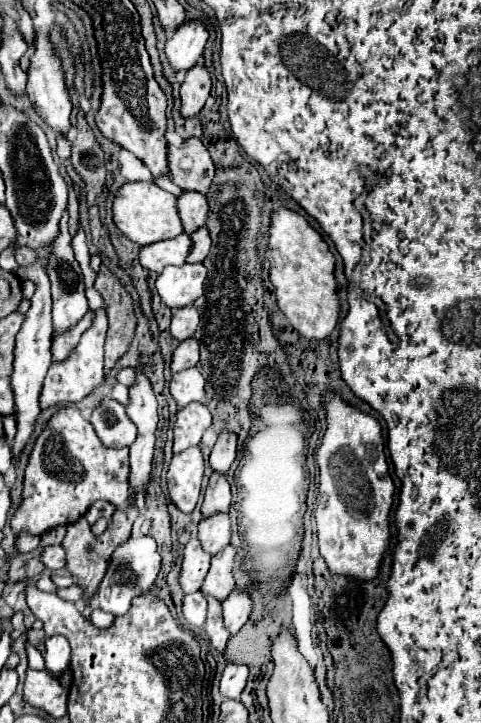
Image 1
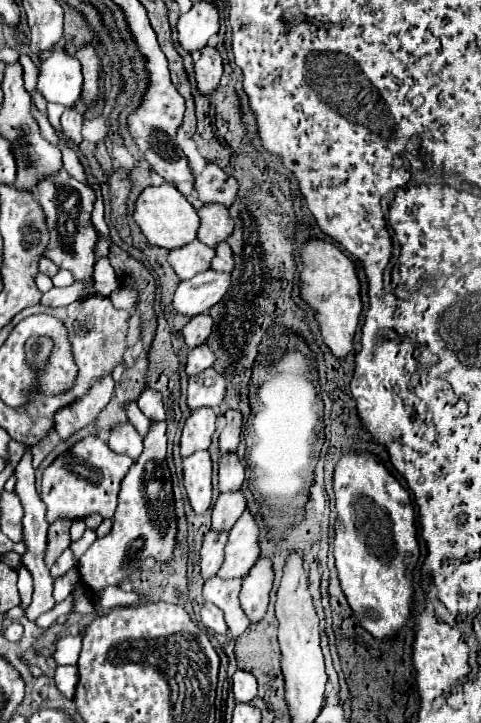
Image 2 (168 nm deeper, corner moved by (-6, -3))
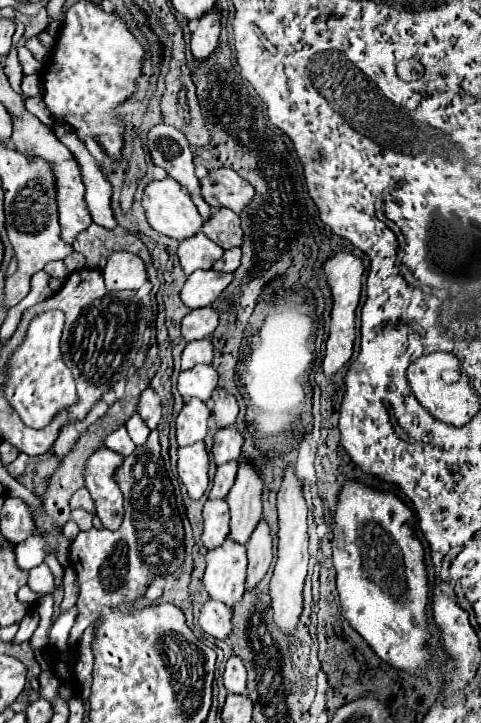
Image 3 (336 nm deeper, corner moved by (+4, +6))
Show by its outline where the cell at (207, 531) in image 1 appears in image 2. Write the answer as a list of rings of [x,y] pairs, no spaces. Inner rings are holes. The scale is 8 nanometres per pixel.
[[[241,491],[221,493],[213,505],[213,531],[229,531],[237,521],[239,515],[245,511],[245,499]]]

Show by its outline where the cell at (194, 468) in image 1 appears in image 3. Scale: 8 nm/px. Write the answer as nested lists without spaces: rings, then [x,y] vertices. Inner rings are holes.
[[[205,442],[179,448],[177,472],[189,496],[193,500],[199,500],[207,490],[207,472],[209,472],[209,456],[205,450]]]

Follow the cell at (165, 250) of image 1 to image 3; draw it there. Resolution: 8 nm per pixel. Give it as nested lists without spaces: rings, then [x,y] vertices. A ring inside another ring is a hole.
[[[203,232],[195,234],[193,238],[187,238],[179,244],[179,260],[185,270],[185,274],[193,274],[193,270],[209,270],[213,262],[221,258],[225,250],[217,246],[213,240],[209,240]]]

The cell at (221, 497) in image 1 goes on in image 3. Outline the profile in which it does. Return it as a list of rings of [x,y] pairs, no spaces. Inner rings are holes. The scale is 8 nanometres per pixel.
[[[227,426],[227,428],[219,428],[215,434],[215,442],[213,442],[213,458],[215,464],[225,464],[229,460],[237,460],[241,456],[241,446],[243,446],[243,436],[237,430],[237,426]]]

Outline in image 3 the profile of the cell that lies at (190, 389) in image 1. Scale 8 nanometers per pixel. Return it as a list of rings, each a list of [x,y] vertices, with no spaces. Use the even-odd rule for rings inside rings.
[[[199,364],[191,370],[185,370],[179,374],[177,388],[185,400],[199,398],[207,402],[217,388],[217,370],[213,370],[209,364]]]

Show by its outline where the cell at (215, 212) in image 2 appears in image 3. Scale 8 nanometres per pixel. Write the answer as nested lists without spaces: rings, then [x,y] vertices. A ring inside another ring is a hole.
[[[229,208],[213,210],[211,218],[203,224],[201,232],[205,232],[215,244],[219,244],[225,250],[241,248],[241,242],[243,242],[241,218]]]

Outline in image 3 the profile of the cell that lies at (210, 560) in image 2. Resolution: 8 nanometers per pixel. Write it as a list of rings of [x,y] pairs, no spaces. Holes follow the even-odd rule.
[[[225,498],[221,500],[207,500],[203,508],[203,520],[205,520],[205,530],[203,530],[203,544],[207,550],[221,546],[223,538],[229,534],[229,506]]]

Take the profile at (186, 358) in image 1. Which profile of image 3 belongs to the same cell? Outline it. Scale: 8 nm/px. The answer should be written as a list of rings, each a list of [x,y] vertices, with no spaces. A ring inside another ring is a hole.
[[[209,338],[189,342],[181,356],[181,370],[189,370],[197,364],[211,364],[213,362],[213,344]]]

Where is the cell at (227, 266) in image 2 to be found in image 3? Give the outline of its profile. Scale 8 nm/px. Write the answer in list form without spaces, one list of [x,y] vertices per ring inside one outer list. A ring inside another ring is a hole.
[[[233,248],[233,250],[225,250],[223,258],[217,260],[213,264],[213,270],[219,270],[219,272],[229,272],[233,274],[237,268],[239,268],[239,262],[241,262],[241,248]]]

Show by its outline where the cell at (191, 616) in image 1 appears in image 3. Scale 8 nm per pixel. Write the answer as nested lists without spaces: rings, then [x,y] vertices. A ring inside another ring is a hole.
[[[209,600],[207,604],[203,604],[199,612],[199,626],[205,634],[225,640],[233,628],[231,618],[233,618],[233,610],[229,606],[223,606],[223,602],[217,600]]]

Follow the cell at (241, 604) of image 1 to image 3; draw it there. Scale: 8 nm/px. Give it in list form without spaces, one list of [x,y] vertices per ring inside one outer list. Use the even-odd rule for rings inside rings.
[[[261,518],[257,528],[253,530],[249,542],[247,542],[247,584],[245,588],[257,586],[257,582],[265,576],[271,560],[273,560],[273,540],[271,540],[271,530],[267,522]]]

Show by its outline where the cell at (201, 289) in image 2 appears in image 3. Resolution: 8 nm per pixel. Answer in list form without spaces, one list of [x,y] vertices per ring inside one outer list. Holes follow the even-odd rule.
[[[197,270],[187,278],[181,290],[181,300],[187,308],[211,306],[219,298],[219,294],[229,286],[231,280],[233,274],[215,270]]]

